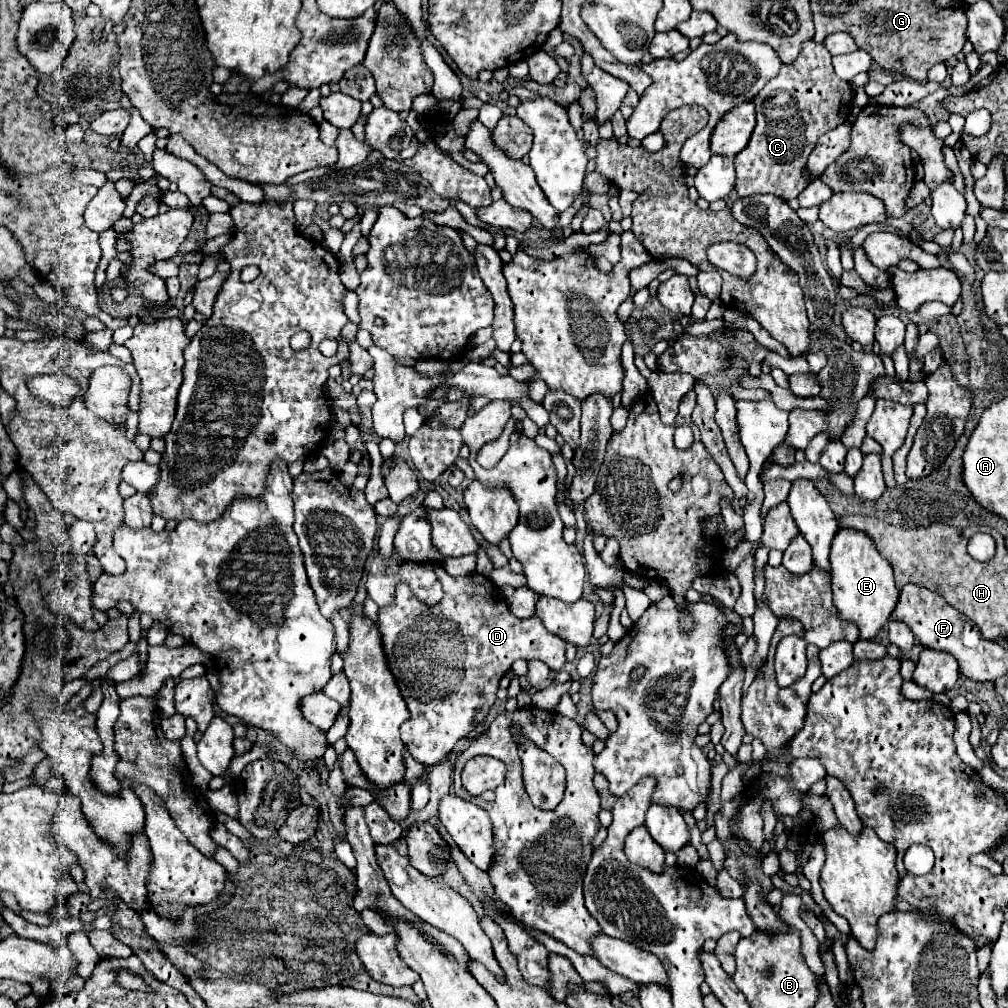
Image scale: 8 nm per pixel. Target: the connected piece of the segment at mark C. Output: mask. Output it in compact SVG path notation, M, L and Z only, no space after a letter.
M807 40L791 64L783 64L773 82L753 98L757 124L749 144L735 156L735 192L737 196L773 194L783 200L797 198L807 186L803 166L819 136L843 124L853 106L851 84L837 78L831 66L831 54L823 44Z

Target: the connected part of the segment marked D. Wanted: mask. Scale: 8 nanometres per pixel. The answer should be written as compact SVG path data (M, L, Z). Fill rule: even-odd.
M433 564L433 570L445 590L443 602L433 606L433 610L429 610L429 606L421 606L421 602L413 598L413 592L405 584L397 586L395 606L379 610L379 632L383 636L389 668L397 678L397 686L411 712L409 722L401 724L401 740L405 742L405 748L411 752L411 756L423 766L441 764L453 750L453 744L485 720L497 700L495 694L499 680L509 672L515 660L537 658L555 672L565 666L565 642L551 634L537 616L525 620L515 618L505 602L505 596L491 580L481 574L453 578L441 564Z

